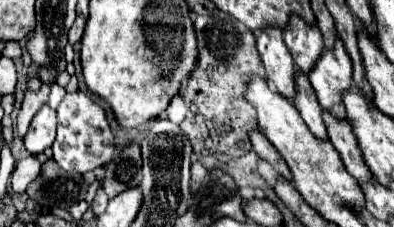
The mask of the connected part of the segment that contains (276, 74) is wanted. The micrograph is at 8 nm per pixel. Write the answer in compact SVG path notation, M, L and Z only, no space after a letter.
M266 26L256 34L256 46L262 56L262 64L266 68L266 78L274 88L290 98L294 94L294 60L290 58L290 52L286 50L286 44L282 40L282 28L278 26Z

